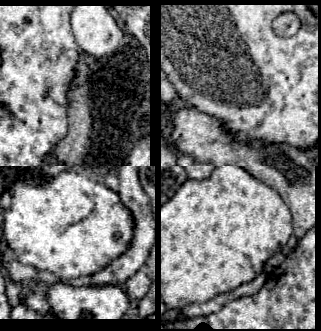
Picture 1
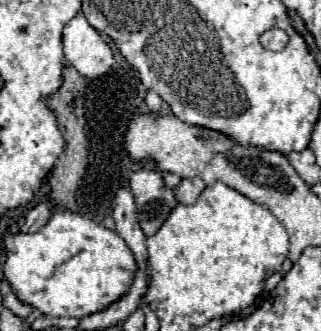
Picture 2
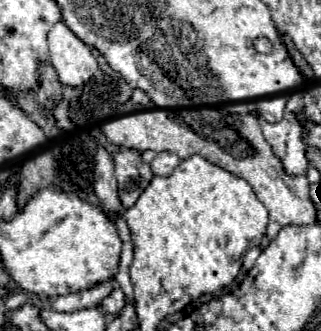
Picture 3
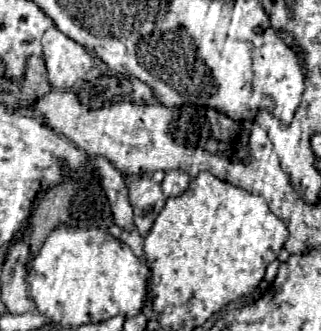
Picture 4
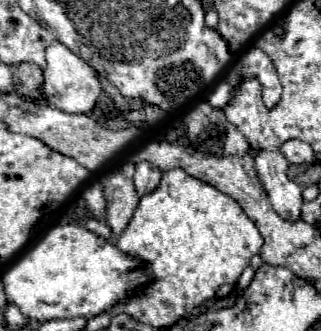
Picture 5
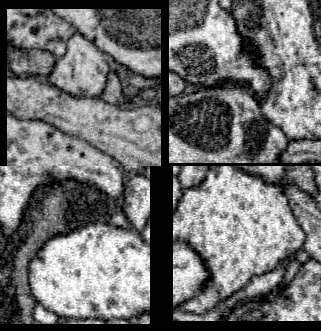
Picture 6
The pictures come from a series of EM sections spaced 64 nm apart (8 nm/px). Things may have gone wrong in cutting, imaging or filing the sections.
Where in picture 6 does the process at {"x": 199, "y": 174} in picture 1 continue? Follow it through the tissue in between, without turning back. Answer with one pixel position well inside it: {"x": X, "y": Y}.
{"x": 193, "y": 173}

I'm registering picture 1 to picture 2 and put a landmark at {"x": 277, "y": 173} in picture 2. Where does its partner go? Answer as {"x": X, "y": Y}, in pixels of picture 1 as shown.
{"x": 287, "y": 158}

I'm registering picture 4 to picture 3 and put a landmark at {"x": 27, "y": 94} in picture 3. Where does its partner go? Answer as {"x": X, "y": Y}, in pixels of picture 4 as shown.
{"x": 25, "y": 92}

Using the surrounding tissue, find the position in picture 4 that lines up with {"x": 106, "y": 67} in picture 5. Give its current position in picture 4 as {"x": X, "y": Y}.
{"x": 96, "y": 45}

